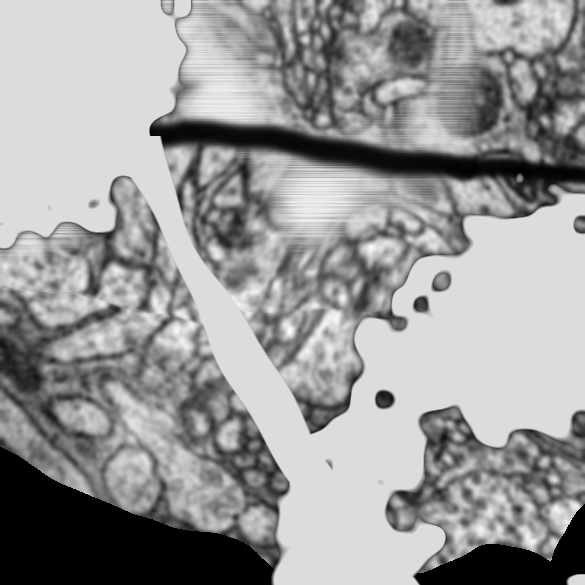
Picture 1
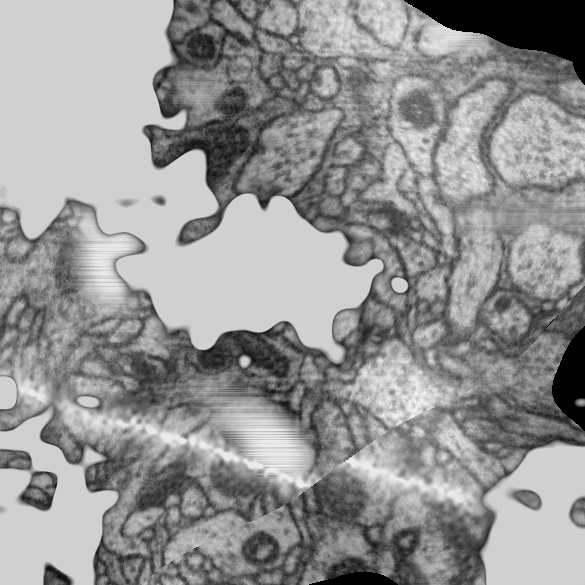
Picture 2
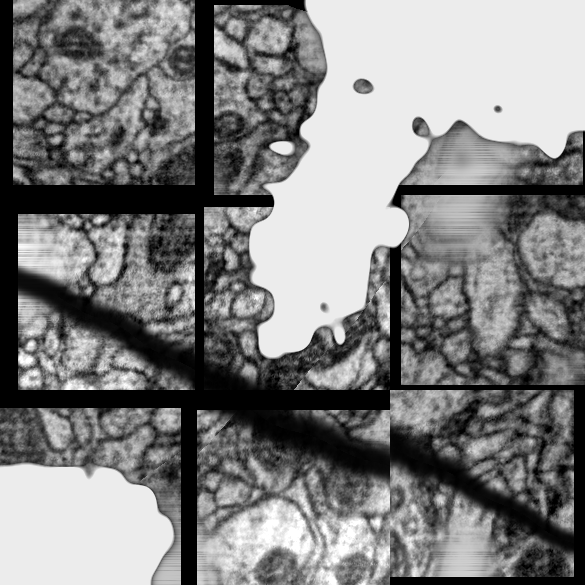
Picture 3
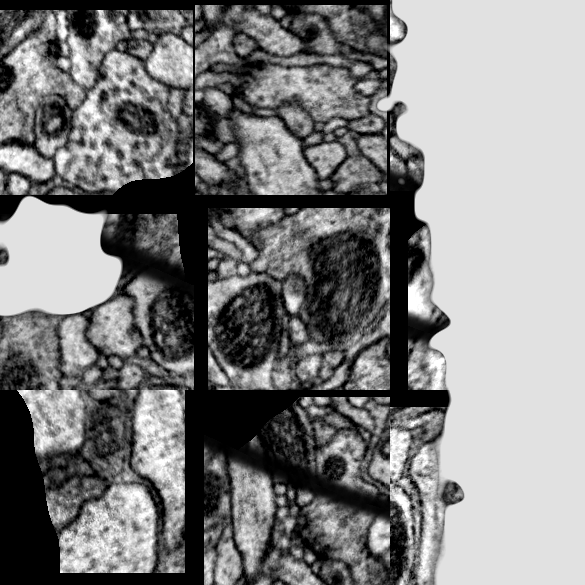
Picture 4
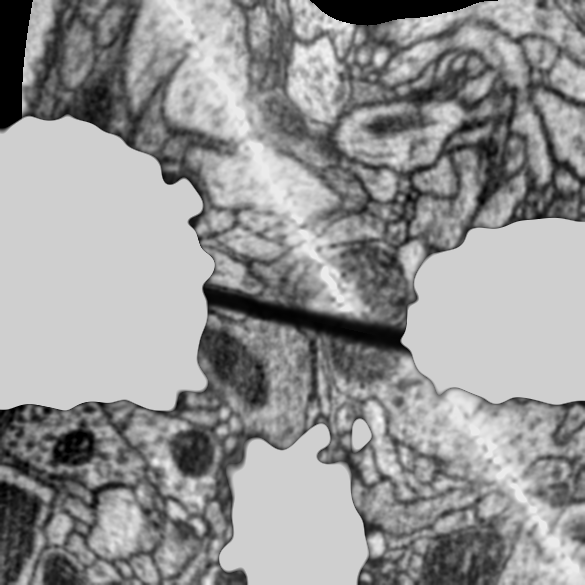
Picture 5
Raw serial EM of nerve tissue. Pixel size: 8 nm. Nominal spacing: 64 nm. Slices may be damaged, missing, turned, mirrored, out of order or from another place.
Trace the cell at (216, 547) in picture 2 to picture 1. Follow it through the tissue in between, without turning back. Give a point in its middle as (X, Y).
(521, 7)

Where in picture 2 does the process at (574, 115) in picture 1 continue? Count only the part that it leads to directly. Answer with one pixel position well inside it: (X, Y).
(171, 456)

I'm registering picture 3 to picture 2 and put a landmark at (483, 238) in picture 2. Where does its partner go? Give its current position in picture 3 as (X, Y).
(490, 239)

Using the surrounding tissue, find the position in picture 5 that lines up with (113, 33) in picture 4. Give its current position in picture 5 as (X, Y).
(169, 480)

